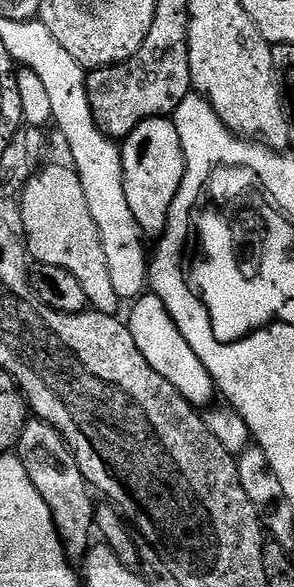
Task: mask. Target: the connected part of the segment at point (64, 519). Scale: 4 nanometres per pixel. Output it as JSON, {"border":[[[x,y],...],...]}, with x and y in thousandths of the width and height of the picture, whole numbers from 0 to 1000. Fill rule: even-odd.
{"border":[[[95,712],[85,731],[65,746],[58,773],[68,785],[85,792],[85,806],[99,806],[99,819],[126,826],[126,840],[153,847],[153,860],[180,874],[187,899],[201,910],[201,918],[214,925],[214,934],[245,961],[279,961],[296,949],[296,940],[316,930],[310,911],[323,899],[327,852],[310,852],[316,845],[313,831],[296,821],[296,814],[276,806],[262,792],[255,775],[228,753],[207,744],[180,724],[167,724],[150,714]]]}

